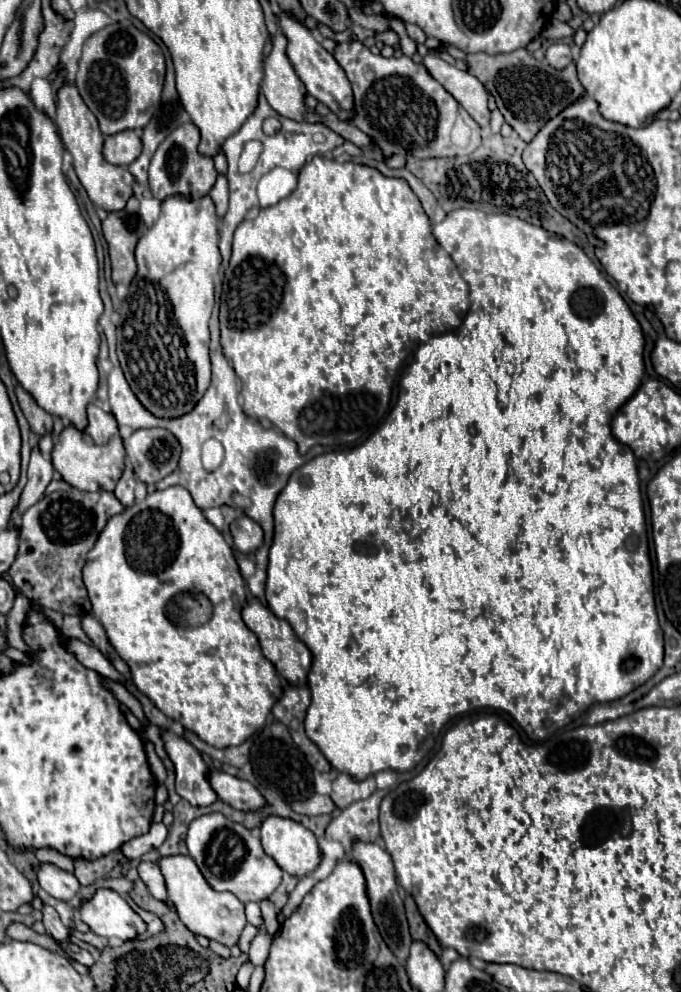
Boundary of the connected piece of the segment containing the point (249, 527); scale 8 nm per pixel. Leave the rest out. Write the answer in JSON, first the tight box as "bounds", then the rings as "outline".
{"bounds":[231,516,263,554],"outline":[[[241,516],[231,524],[233,544],[243,554],[253,554],[263,544],[263,530],[261,526],[251,520],[249,516]]]}

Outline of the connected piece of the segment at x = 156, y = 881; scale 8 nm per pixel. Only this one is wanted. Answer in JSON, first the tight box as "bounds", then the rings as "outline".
{"bounds":[137,862,167,900],"outline":[[[141,862],[137,866],[137,870],[139,870],[139,876],[145,882],[147,890],[151,892],[151,896],[157,898],[157,900],[165,900],[167,898],[167,888],[165,888],[165,880],[163,880],[163,874],[161,874],[159,866],[155,862]]]}

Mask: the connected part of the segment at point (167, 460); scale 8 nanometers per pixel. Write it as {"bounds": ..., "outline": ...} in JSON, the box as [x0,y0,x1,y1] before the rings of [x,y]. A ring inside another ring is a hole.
{"bounds":[125,428,179,484],"outline":[[[163,428],[135,430],[125,440],[125,450],[135,476],[143,484],[155,484],[179,464],[179,442]]]}

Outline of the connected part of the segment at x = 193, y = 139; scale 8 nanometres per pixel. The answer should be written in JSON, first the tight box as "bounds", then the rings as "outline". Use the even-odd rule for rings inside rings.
{"bounds":[149,122,217,200],"outline":[[[187,122],[179,126],[163,144],[159,144],[155,156],[151,158],[149,166],[149,190],[157,200],[167,200],[171,196],[183,196],[183,198],[199,198],[207,196],[217,180],[217,172],[213,166],[213,158],[201,156],[197,152],[199,144],[199,130],[193,122]]]}

